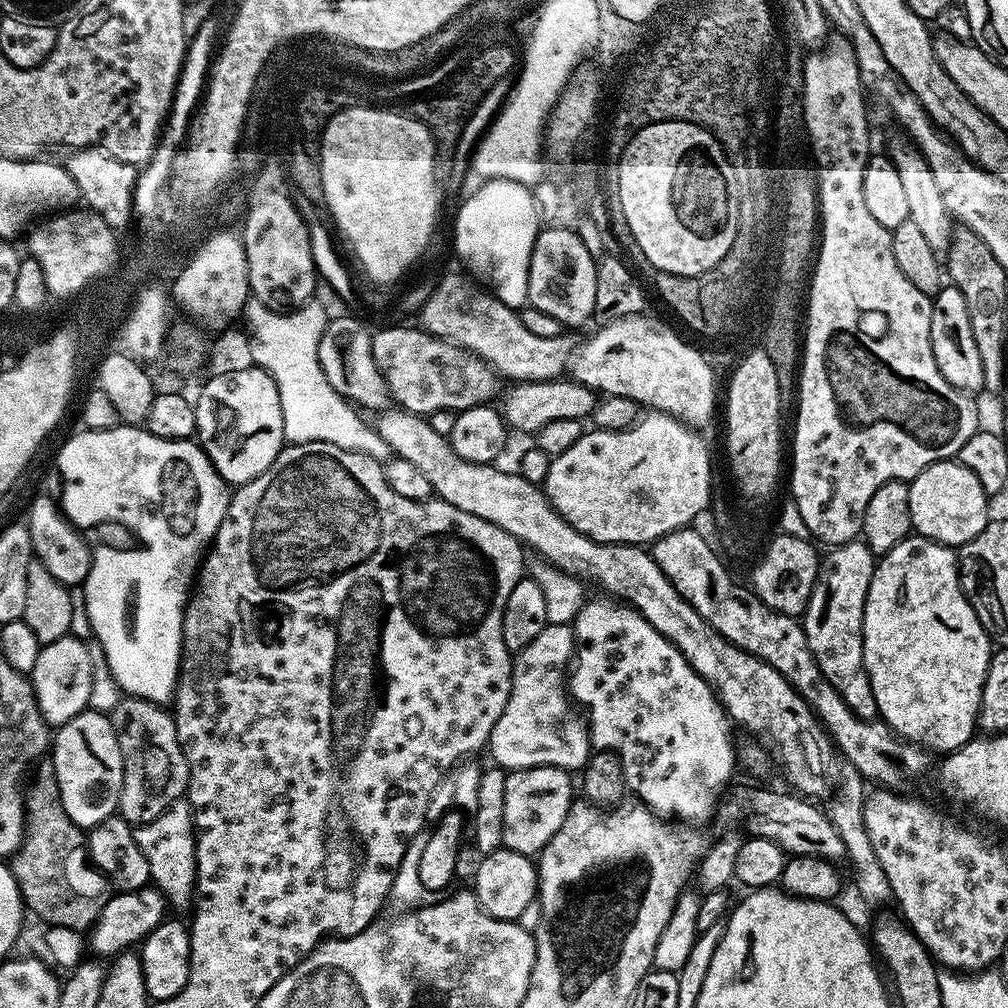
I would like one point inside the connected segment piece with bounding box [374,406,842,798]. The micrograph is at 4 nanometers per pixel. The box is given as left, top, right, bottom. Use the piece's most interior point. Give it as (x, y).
(757, 698)

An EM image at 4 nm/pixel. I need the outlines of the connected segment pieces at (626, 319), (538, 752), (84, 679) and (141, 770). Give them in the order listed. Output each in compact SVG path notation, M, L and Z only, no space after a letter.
M649 314L624 316L621 320L609 320L584 345L572 353L570 365L571 379L595 390L604 396L630 398L638 406L645 404L645 409L664 412L680 420L693 430L703 429L703 424L712 420L716 412L716 381L708 365L708 356L692 344L687 344L674 329Z
M549 624L544 627L542 634L538 634L538 638L534 638L534 642L530 642L530 646L526 646L521 652L515 653L512 661L512 689L510 690L510 698L506 702L506 710L502 710L502 718L498 718L498 722L494 726L494 730L490 734L487 747L497 748L500 753L497 754L495 763L505 770L515 770L517 768L562 768L565 770L583 769L588 763L590 755L590 737L588 734L588 725L583 719L580 720L572 713L573 705L570 703L570 692L566 687L566 673L569 671L570 665L574 660L574 637L572 635L572 624Z
M74 634L63 636L56 642L41 645L34 670L28 674L32 693L38 702L39 712L49 727L64 725L85 711L92 688L92 660L87 643Z
M124 696L112 708L110 719L124 767L119 815L133 826L149 824L188 790L188 763L178 742L173 713L149 700Z

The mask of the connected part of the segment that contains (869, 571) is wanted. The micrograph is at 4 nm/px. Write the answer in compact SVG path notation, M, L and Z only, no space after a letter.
M857 538L829 547L820 561L820 573L802 617L804 633L817 666L838 690L842 702L863 720L877 719L874 690L864 665L864 607L877 557Z

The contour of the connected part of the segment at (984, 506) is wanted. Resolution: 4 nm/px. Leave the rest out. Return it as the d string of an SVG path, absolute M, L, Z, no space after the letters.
M955 459L931 464L908 484L910 490L910 518L915 535L940 544L959 546L970 542L990 519L990 498L982 490L982 482Z

